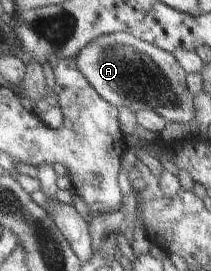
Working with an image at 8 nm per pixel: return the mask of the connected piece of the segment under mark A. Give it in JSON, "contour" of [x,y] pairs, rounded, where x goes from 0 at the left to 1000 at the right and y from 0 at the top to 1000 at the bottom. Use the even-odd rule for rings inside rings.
{"contour":[[[526,118],[408,159],[351,221],[389,288],[488,373],[550,399],[607,395],[635,413],[711,402],[796,454],[844,454],[877,472],[900,465],[924,480],[915,354],[877,314],[886,273],[806,196],[626,129]]]}

